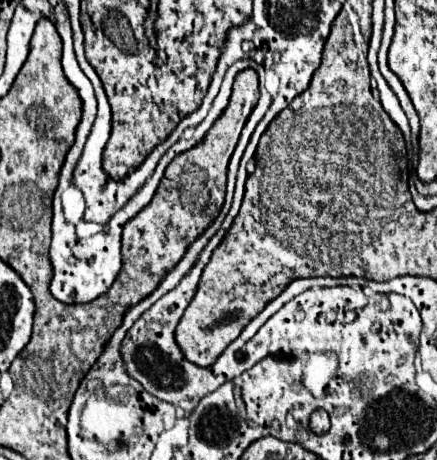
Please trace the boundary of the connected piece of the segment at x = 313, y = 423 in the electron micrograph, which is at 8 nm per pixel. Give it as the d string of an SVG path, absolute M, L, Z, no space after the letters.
M314 410L310 416L310 430L314 434L326 434L326 430L330 430L330 416L326 410Z

